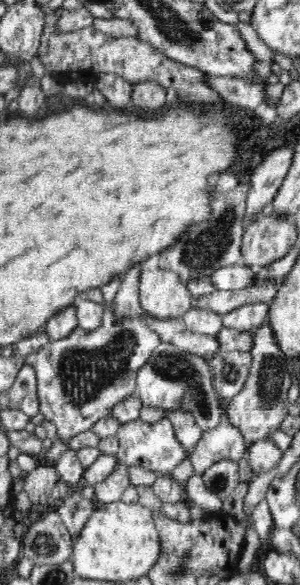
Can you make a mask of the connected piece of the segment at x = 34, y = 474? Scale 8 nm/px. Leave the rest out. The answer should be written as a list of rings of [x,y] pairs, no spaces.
[[[37,463],[25,476],[23,490],[26,491],[34,506],[50,500],[51,491],[61,477],[54,465]]]

